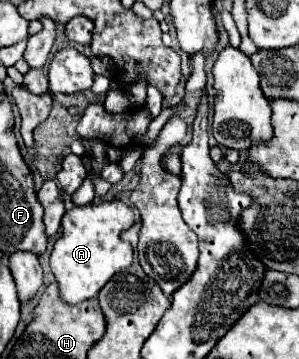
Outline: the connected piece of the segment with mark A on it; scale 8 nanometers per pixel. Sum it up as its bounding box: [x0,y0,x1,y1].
[51,201,135,305]

